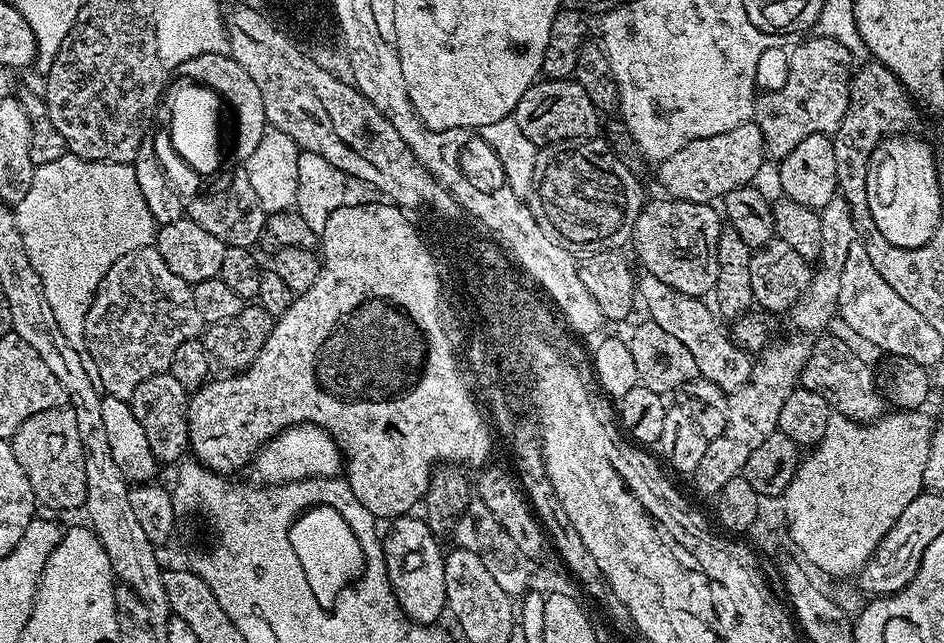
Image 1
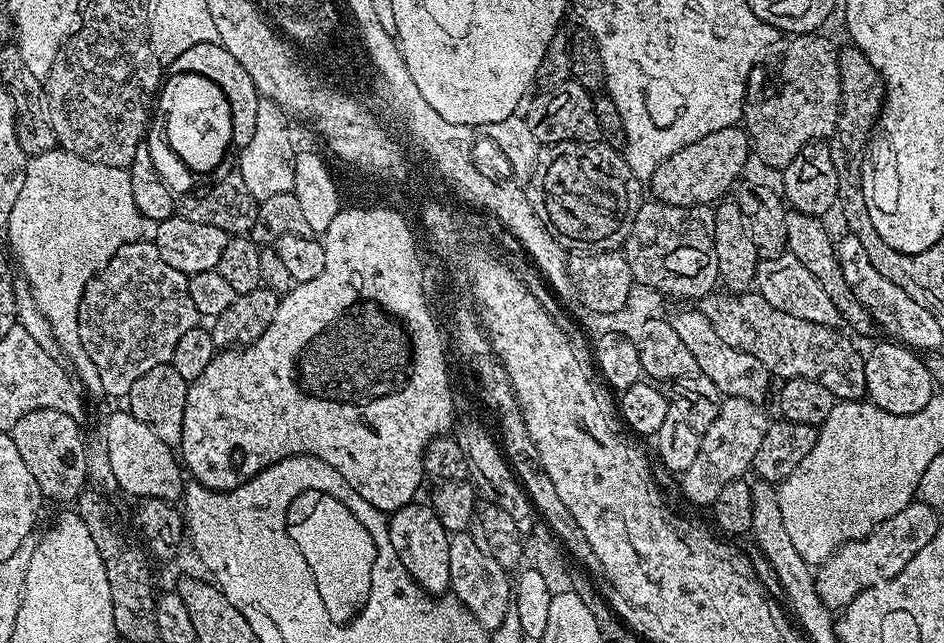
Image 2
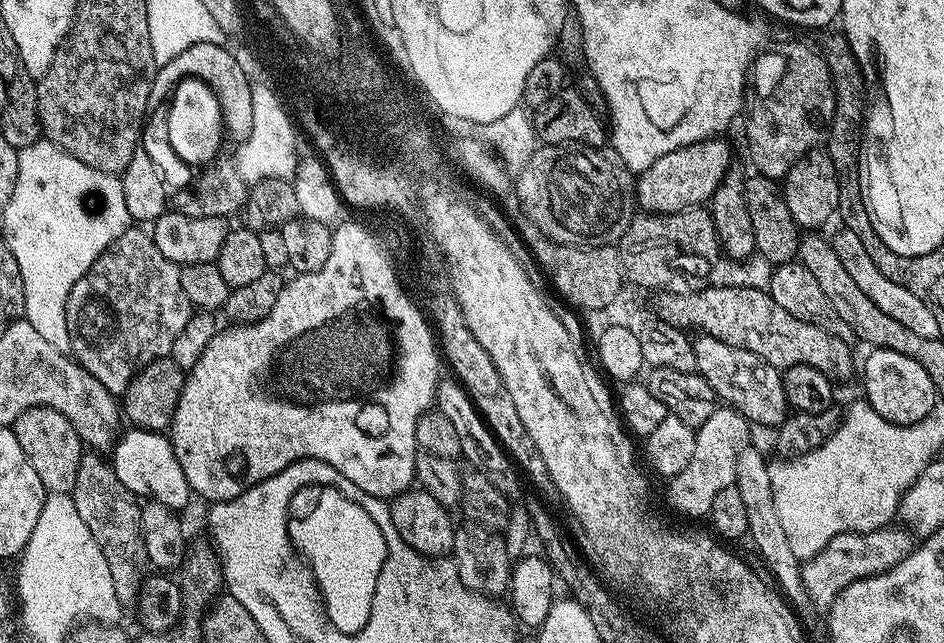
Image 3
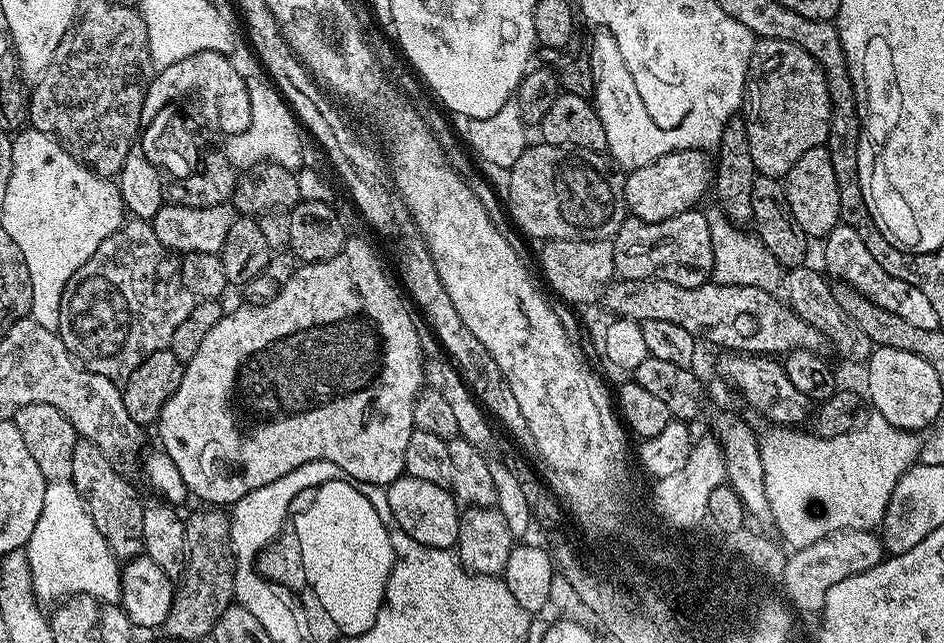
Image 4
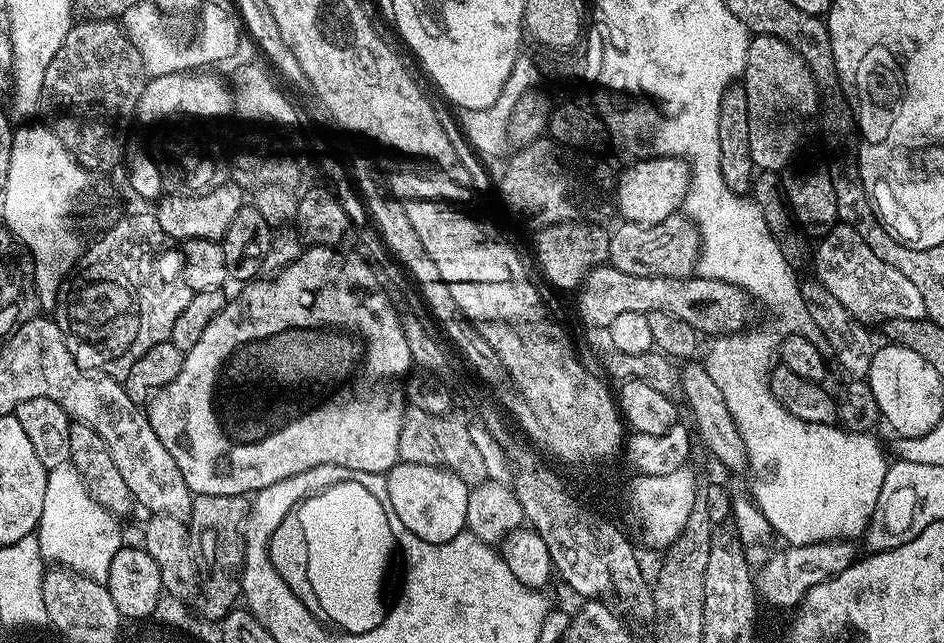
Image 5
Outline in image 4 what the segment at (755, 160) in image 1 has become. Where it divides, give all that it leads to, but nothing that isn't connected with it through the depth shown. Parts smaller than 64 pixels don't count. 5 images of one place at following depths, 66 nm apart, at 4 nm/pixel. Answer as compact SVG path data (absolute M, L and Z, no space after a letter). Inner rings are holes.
M678 148L629 171L624 178L624 201L628 203L629 213L638 220L662 222L695 209L714 180L713 165L704 156L707 155L698 148Z

